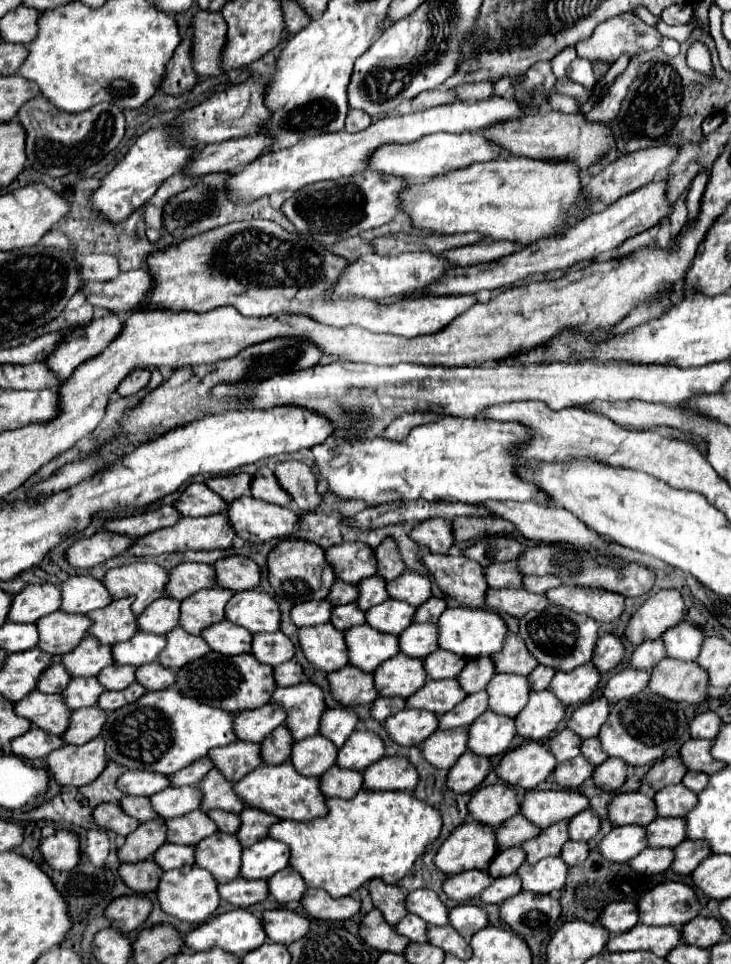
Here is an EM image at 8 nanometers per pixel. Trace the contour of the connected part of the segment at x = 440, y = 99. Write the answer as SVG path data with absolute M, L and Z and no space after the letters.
M439 87L439 89L417 95L411 101L411 107L413 107L413 111L417 111L417 109L427 109L427 107L433 107L439 103L453 103L453 101L455 101L455 95L451 91L447 91L445 87Z

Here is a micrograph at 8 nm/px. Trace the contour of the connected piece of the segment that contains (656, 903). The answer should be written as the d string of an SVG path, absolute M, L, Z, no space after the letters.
M667 881L643 893L637 909L643 925L673 925L681 929L699 915L701 905L689 885Z

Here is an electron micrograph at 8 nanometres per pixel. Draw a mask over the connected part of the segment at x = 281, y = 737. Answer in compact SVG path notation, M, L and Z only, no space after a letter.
M285 725L277 727L275 731L271 731L271 735L267 735L261 741L261 759L265 765L279 765L283 761L289 759L291 753L291 733L285 729Z

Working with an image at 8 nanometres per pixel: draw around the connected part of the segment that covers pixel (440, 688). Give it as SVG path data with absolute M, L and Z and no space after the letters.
M443 679L443 681L427 681L419 691L405 699L409 709L425 709L437 715L451 711L459 701L465 699L457 679Z

